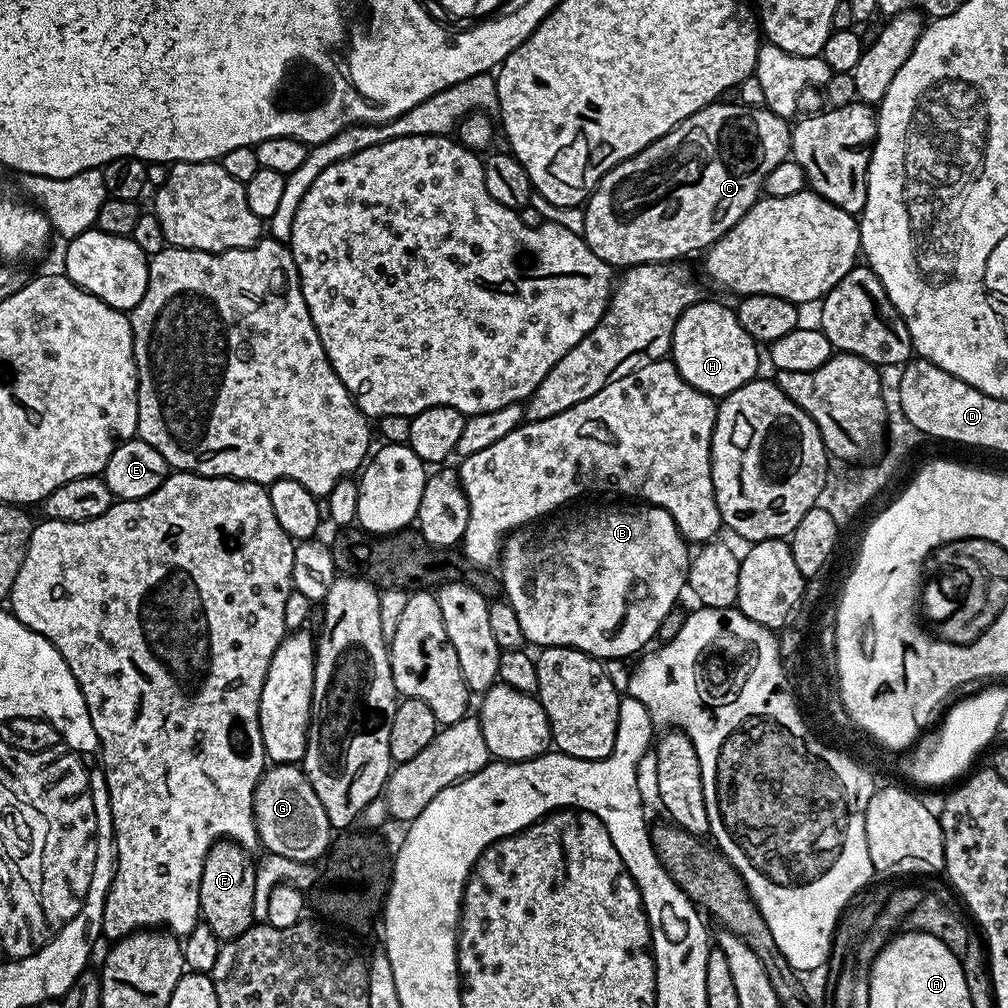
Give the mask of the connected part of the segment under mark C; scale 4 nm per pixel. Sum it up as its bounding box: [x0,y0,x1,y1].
[582,102,792,270]

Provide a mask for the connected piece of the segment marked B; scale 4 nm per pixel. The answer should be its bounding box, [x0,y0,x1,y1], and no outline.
[498,502,690,662]

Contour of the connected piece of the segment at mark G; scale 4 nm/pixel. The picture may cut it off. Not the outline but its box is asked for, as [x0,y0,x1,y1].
[254,764,331,863]

